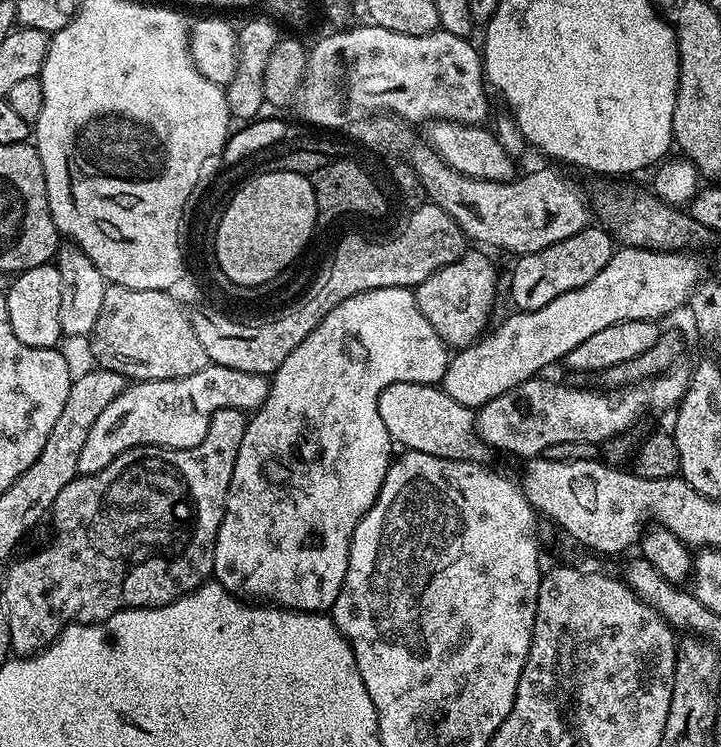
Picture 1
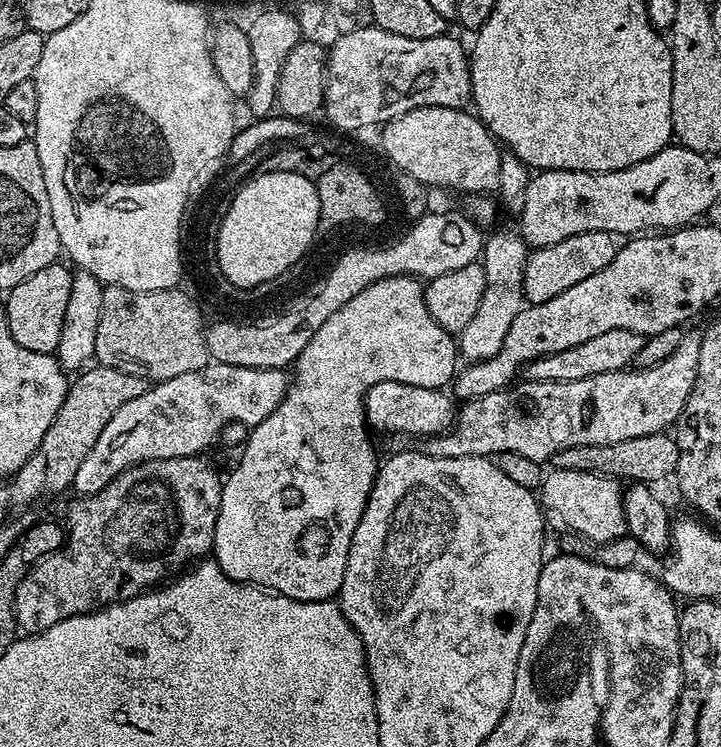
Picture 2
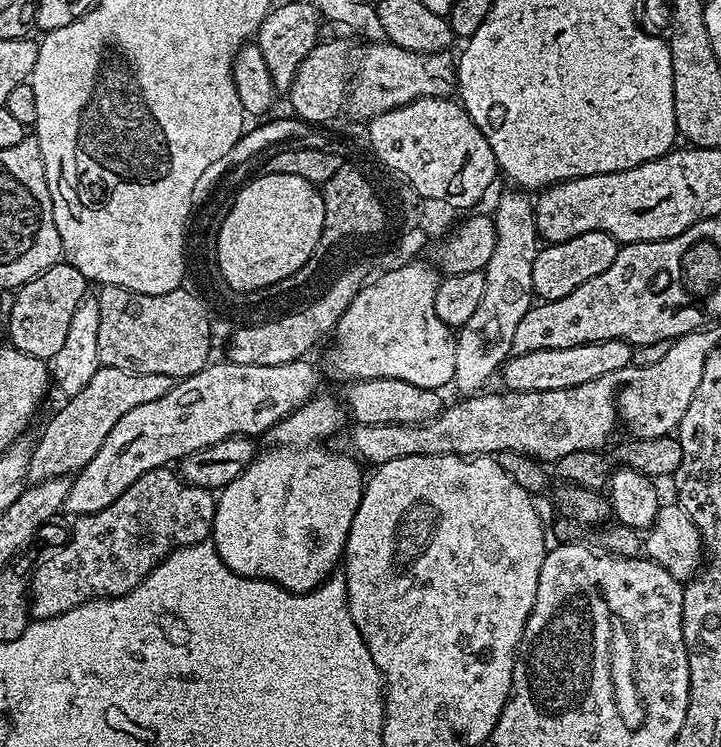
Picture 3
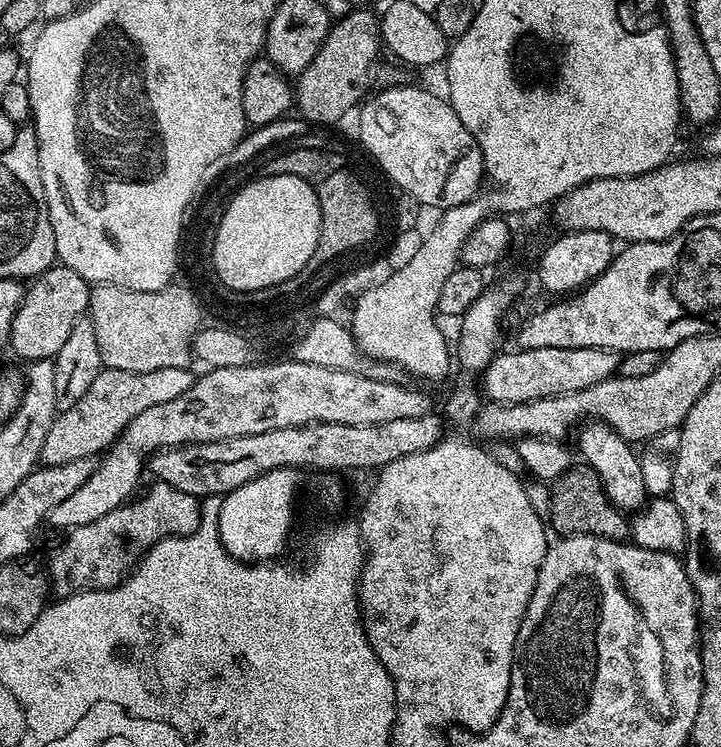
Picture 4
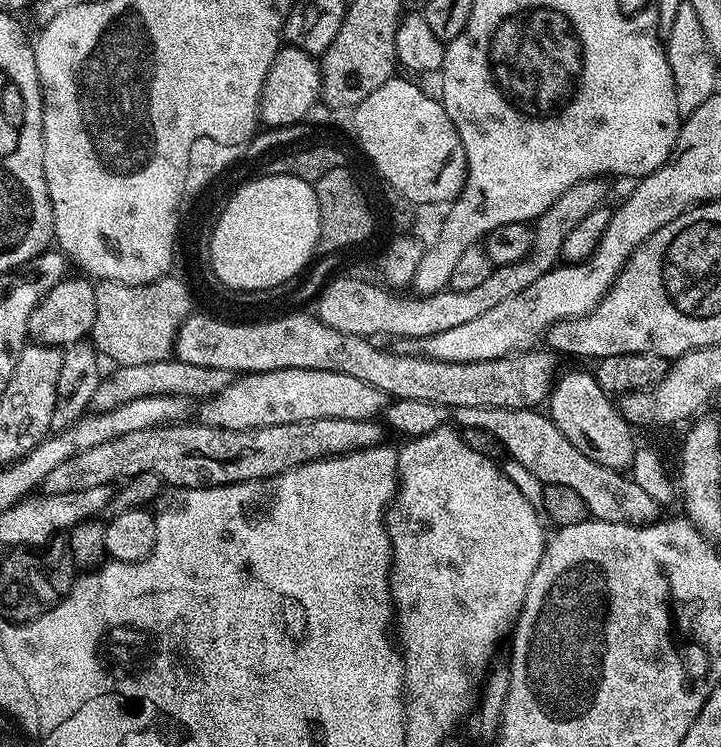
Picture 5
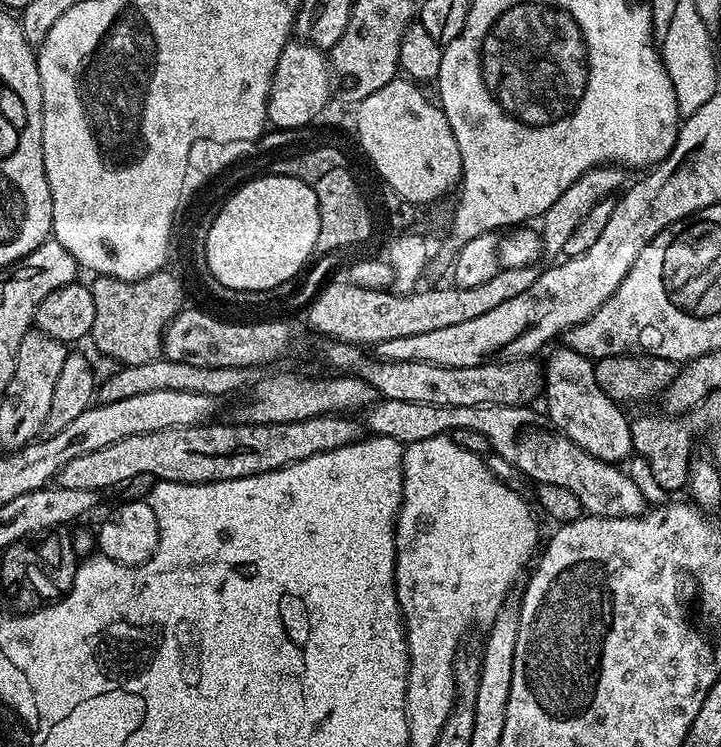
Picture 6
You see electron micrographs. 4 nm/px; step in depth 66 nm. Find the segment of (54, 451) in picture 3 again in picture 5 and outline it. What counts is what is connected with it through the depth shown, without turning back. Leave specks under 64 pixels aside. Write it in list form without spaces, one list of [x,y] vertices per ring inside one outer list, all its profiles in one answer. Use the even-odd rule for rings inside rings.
[[[169,358],[162,362],[146,362],[142,366],[120,366],[116,372],[107,373],[106,378],[101,379],[98,390],[94,390],[91,407],[97,413],[114,411],[118,407],[138,399],[152,396],[175,396],[177,398],[189,398],[188,396],[200,396],[207,398],[216,395],[229,383],[229,373],[222,370],[214,370],[210,366],[193,366],[191,362],[182,362],[178,358]]]

